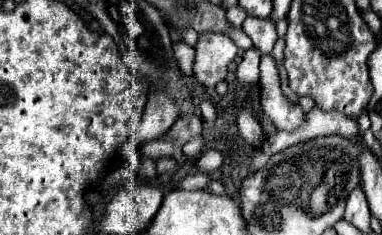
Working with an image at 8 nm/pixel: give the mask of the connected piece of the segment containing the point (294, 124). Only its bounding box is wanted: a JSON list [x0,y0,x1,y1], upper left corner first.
[259,54,305,132]

